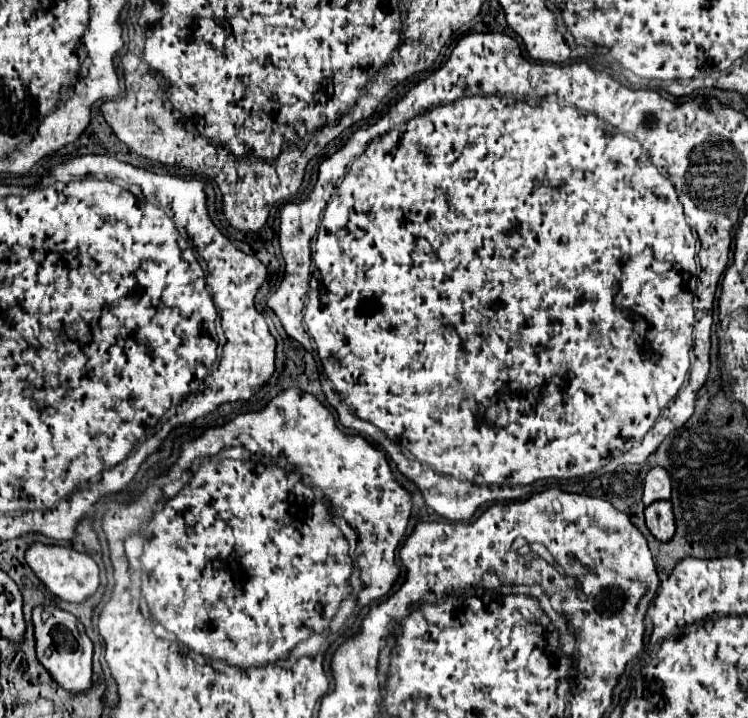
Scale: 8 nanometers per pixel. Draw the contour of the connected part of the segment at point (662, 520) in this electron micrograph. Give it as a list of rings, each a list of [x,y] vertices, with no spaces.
[[[654,501],[654,505],[648,505],[644,509],[646,515],[646,525],[650,533],[658,541],[670,541],[676,525],[674,525],[674,515],[672,515],[672,503],[670,501]]]

